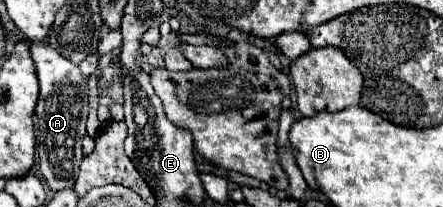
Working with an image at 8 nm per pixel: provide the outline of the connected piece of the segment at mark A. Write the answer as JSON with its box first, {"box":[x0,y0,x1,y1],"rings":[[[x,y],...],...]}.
{"box":[31,43,89,191],"rings":[[[33,43],[31,45],[33,63],[37,69],[41,95],[37,101],[37,155],[39,155],[39,169],[53,191],[67,189],[73,185],[79,165],[81,165],[81,141],[85,137],[85,123],[89,113],[89,89],[87,77],[83,77],[81,69],[65,59],[59,51],[51,45]]]}

